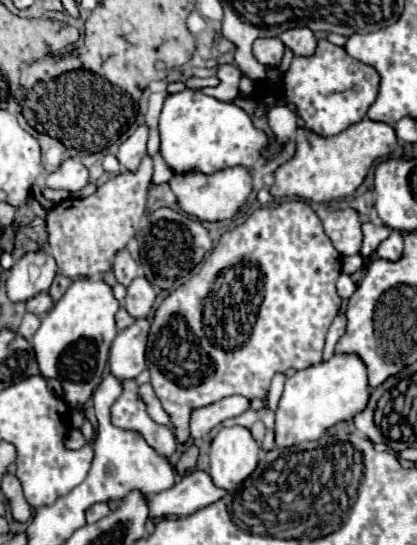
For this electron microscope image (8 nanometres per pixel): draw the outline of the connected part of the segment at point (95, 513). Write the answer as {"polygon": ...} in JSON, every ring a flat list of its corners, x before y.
{"polygon":[[105,502,91,506,91,510,87,510,87,524,95,524,97,520,101,520,107,514,109,514,109,506]]}

